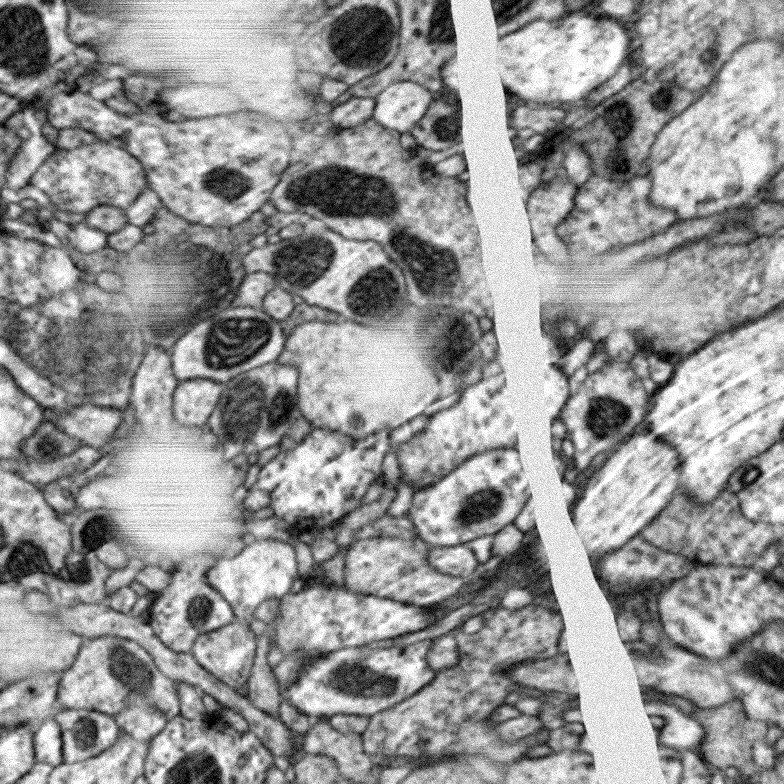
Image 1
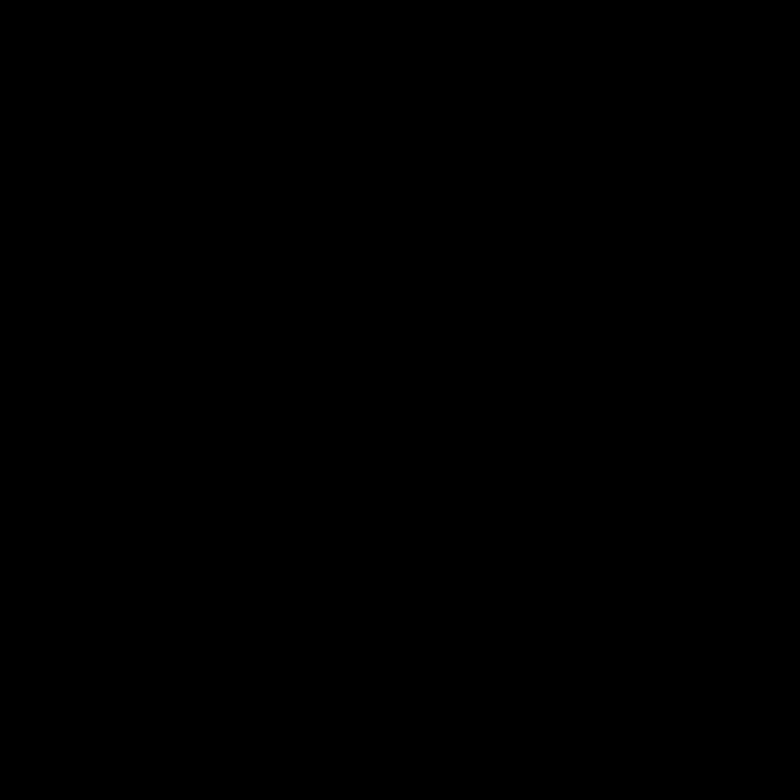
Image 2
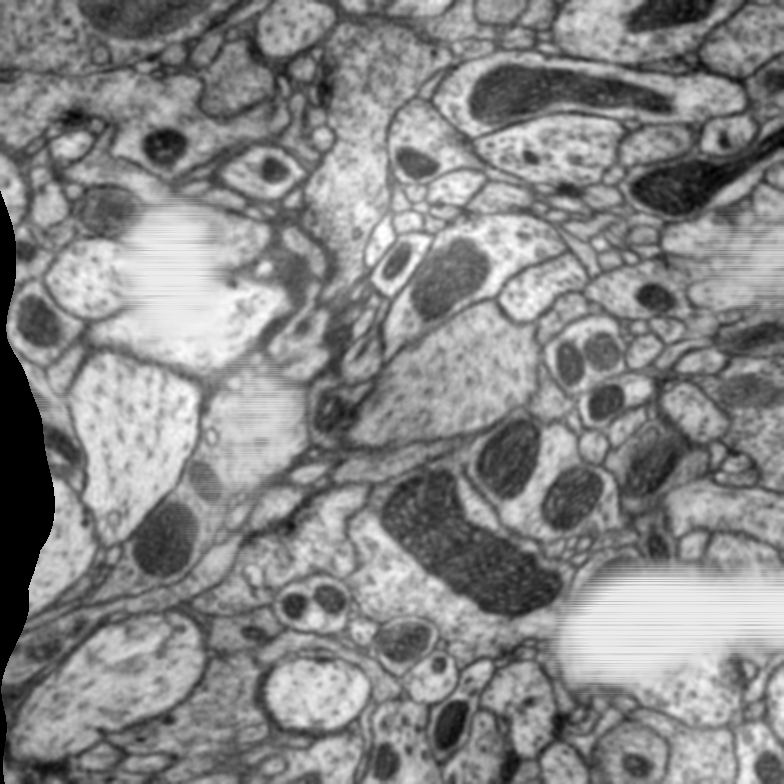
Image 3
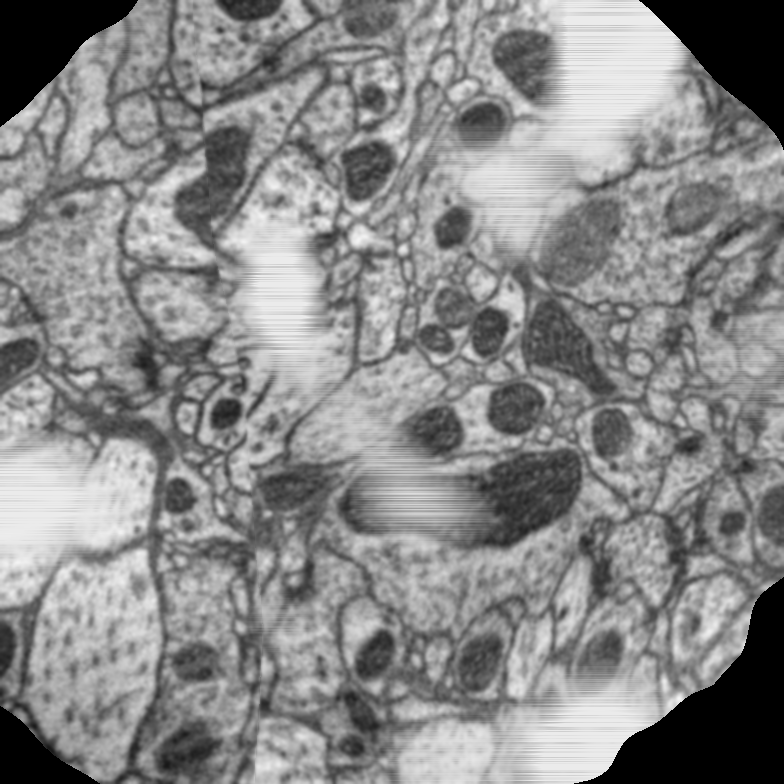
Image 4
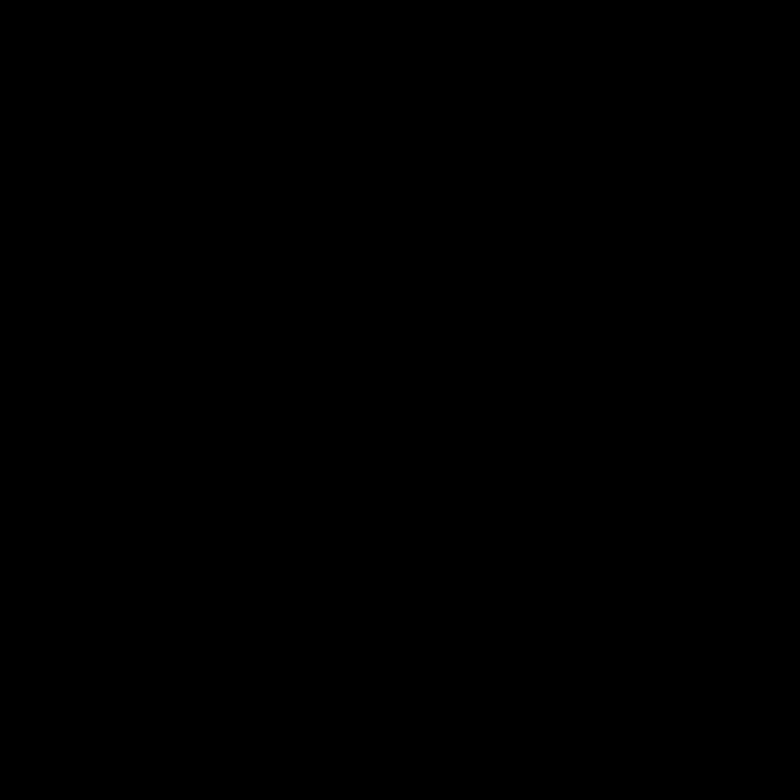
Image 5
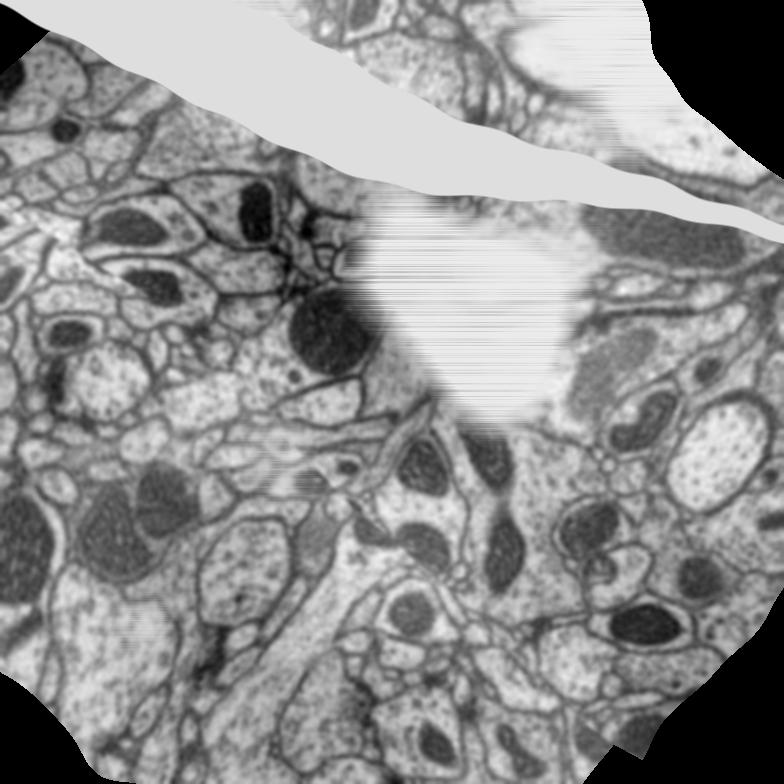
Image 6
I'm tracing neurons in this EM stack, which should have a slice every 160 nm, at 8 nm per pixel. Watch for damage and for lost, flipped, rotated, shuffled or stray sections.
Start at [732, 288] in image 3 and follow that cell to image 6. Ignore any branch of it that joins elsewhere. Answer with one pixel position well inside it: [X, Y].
[141, 445]

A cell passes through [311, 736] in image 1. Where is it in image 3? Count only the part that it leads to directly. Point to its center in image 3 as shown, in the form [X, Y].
[458, 23]

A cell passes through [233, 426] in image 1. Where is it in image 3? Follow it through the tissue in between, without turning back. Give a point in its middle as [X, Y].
[596, 348]

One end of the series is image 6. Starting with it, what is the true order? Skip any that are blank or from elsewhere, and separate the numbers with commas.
6, 3, 4, 1

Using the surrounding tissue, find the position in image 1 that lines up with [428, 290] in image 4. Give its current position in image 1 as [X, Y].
[255, 439]

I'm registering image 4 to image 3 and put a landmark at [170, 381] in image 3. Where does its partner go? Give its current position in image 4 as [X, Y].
[102, 616]

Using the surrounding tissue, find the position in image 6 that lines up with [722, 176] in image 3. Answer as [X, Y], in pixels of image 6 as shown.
[35, 354]

